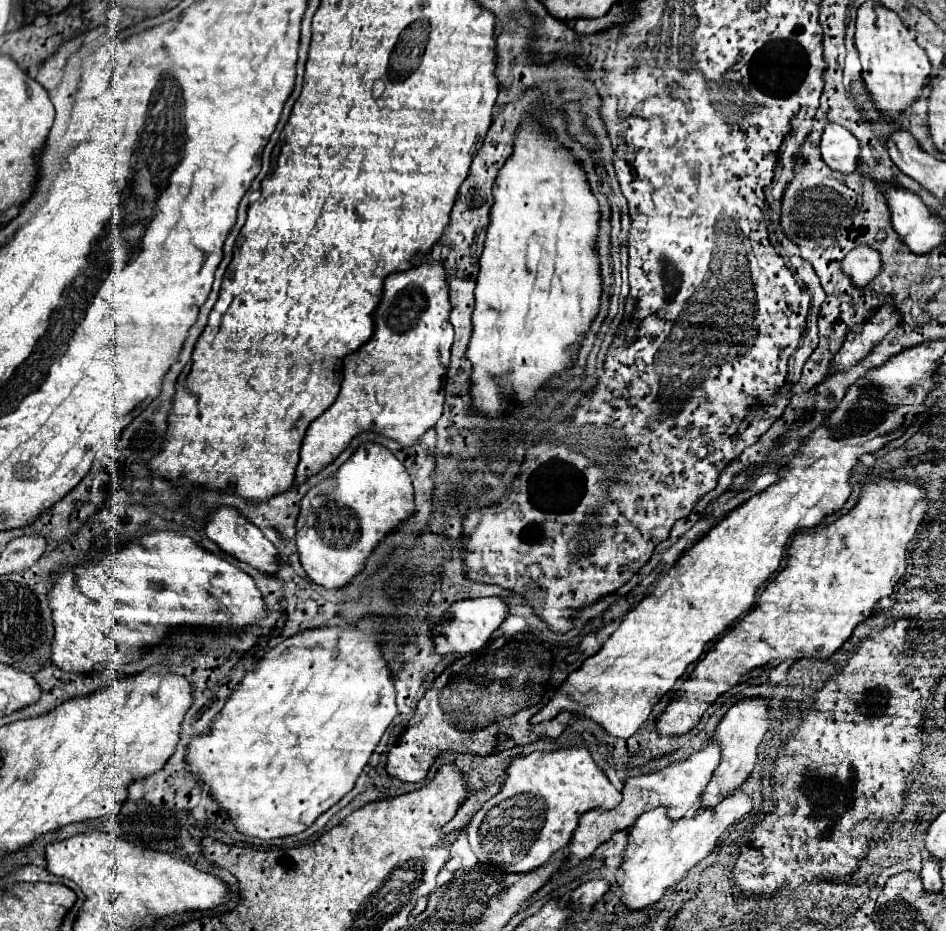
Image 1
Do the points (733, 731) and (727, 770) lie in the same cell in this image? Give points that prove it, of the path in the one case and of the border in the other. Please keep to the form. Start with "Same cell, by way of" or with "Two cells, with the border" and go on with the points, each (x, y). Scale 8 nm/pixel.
Same cell, by way of (738, 758)

